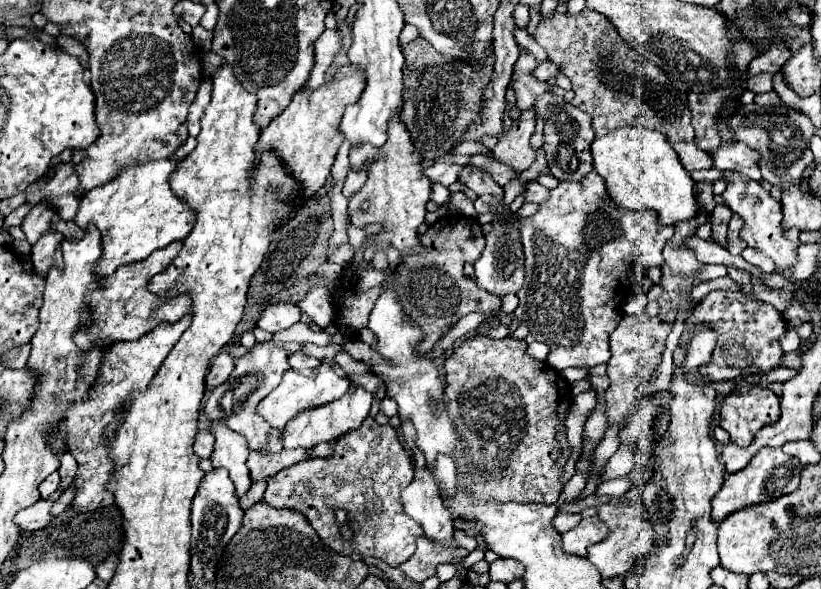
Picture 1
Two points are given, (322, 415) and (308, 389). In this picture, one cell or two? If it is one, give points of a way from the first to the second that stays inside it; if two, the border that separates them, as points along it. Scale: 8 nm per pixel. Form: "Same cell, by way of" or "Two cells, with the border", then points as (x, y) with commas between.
Two cells, with the border (282, 431), (285, 429), (288, 421), (293, 419), (299, 412), (328, 404), (330, 401), (339, 399), (347, 393)

